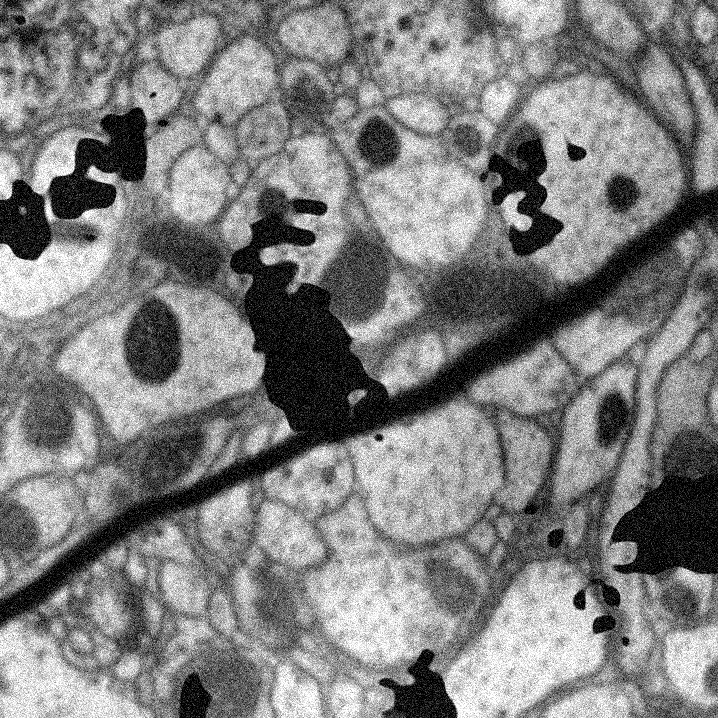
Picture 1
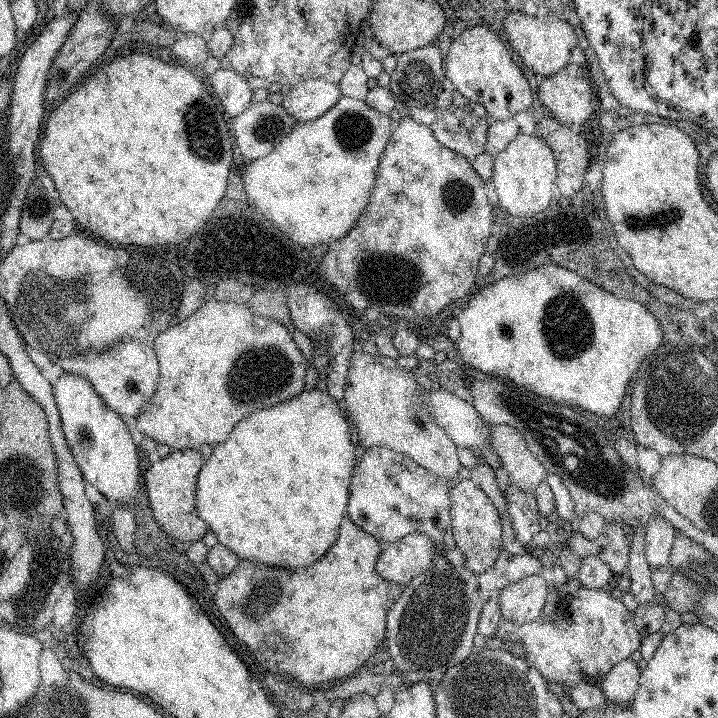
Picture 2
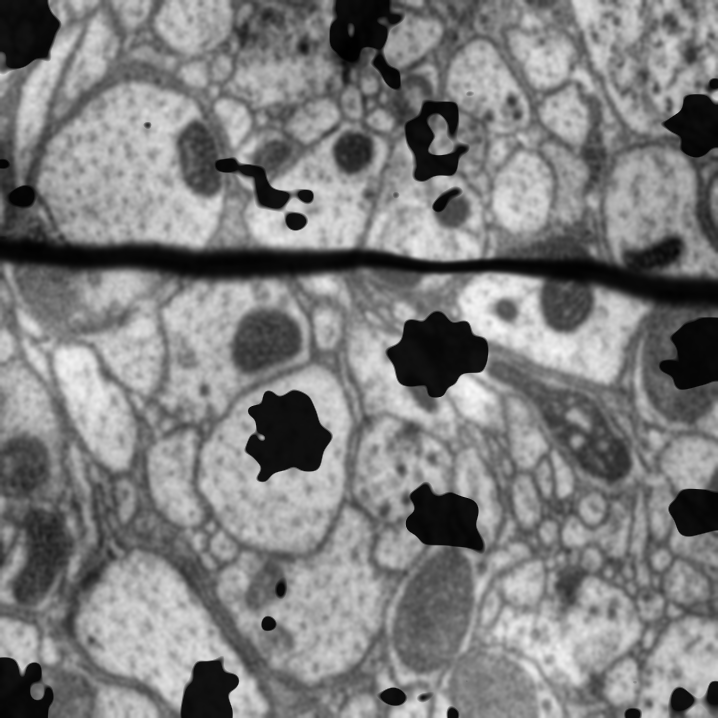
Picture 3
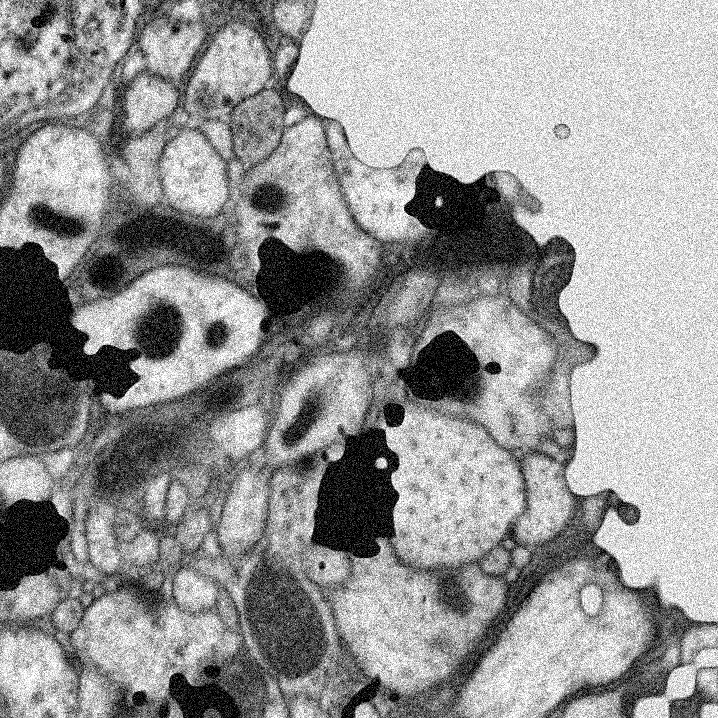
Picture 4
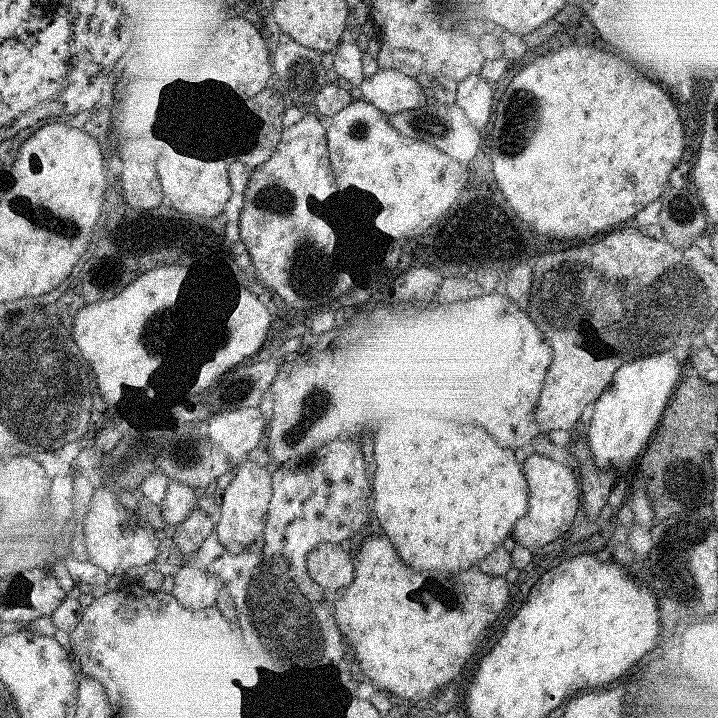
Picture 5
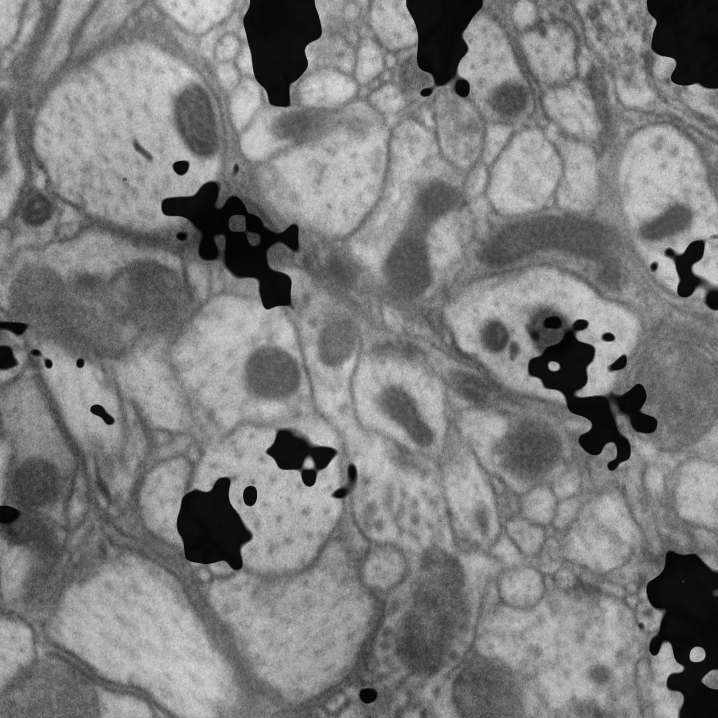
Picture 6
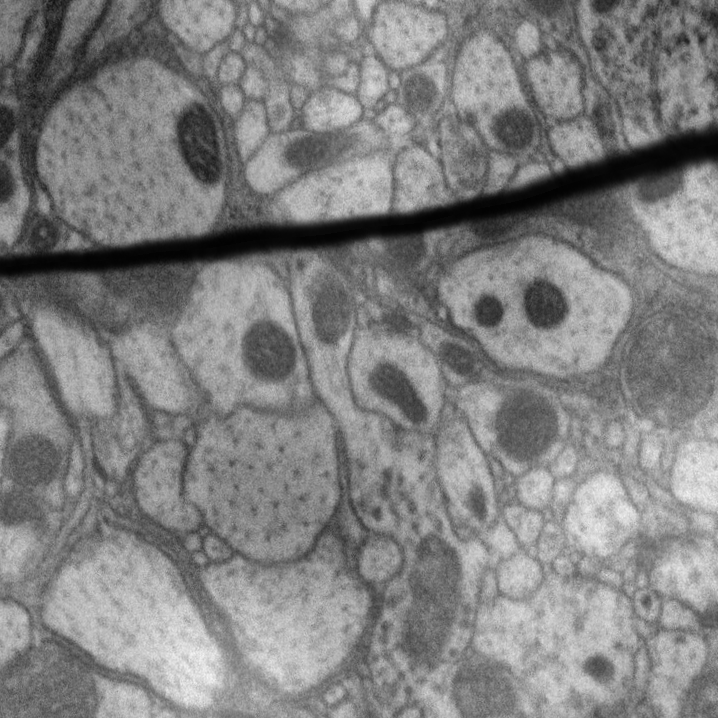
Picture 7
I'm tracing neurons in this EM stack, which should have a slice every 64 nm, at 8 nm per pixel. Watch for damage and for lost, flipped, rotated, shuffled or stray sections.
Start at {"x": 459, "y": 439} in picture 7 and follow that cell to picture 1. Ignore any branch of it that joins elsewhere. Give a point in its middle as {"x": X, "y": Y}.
{"x": 226, "y": 507}

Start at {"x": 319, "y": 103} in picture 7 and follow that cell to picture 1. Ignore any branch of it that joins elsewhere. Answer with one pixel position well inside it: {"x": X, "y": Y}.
{"x": 420, "y": 113}

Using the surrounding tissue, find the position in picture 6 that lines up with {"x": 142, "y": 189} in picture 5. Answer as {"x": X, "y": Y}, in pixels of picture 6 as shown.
{"x": 575, "y": 189}

